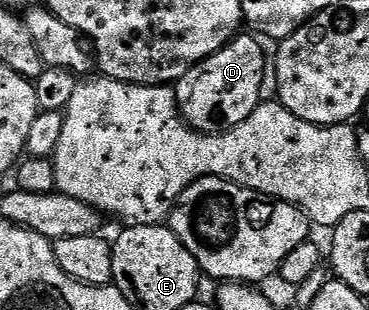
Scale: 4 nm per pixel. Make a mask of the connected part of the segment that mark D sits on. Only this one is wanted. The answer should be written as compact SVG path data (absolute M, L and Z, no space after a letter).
M236 35L221 50L217 50L209 58L200 60L184 74L174 85L175 97L179 103L179 114L186 120L190 128L197 132L213 133L228 132L230 128L236 128L261 102L259 91L263 88L263 75L269 72L269 56L263 53L263 48L254 40L256 37Z

